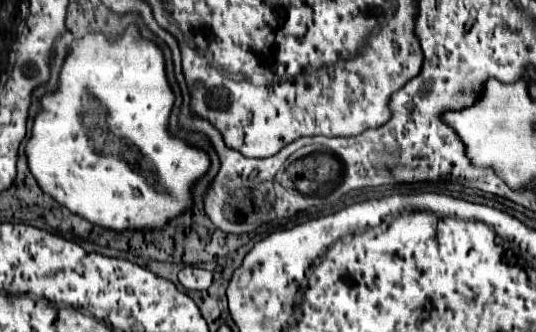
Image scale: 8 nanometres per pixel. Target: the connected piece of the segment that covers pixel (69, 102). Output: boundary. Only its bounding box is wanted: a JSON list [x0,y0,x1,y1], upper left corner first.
[24,25,210,233]

